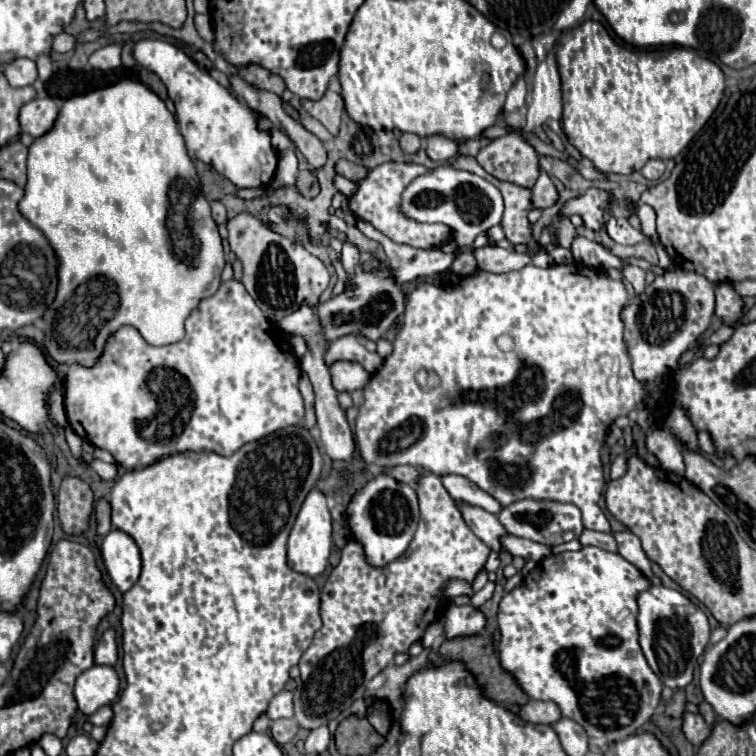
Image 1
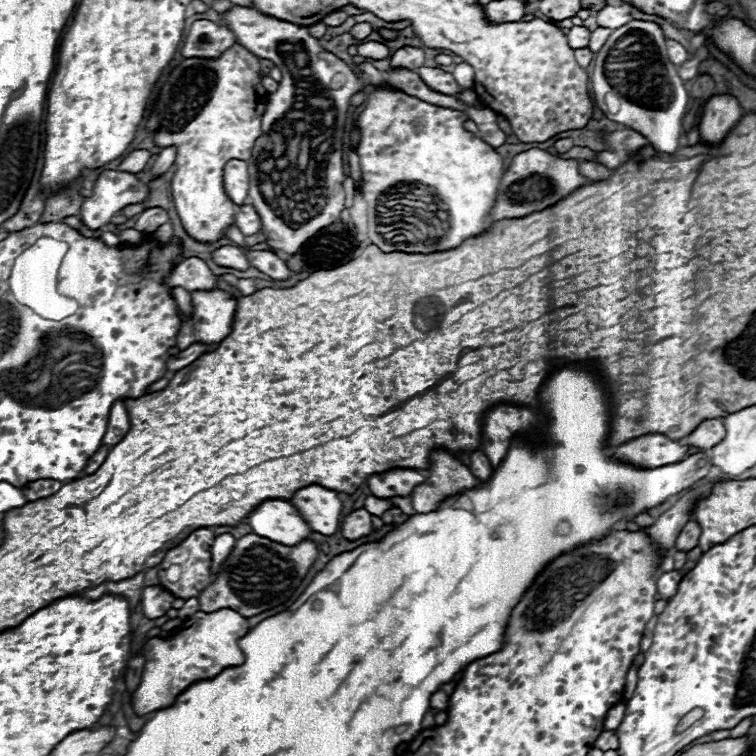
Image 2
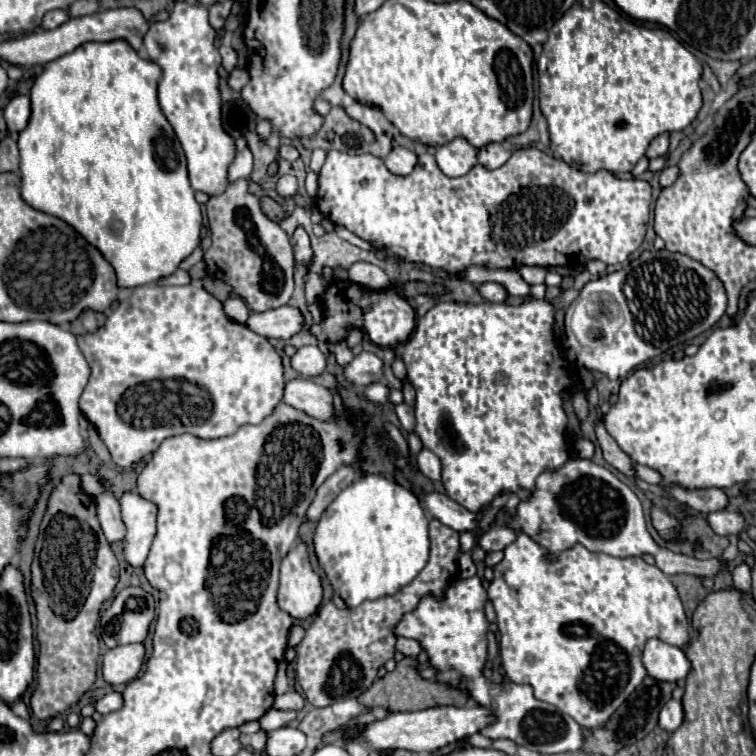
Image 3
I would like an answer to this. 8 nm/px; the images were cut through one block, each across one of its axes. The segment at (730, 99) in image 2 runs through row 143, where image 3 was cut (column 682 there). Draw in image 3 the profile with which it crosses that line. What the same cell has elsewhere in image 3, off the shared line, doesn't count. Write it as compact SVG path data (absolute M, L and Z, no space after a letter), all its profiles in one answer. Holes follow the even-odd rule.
M668 700L664 704L664 710L660 712L660 722L658 726L666 732L674 732L682 726L684 722L684 708L682 708L682 702L680 700Z

